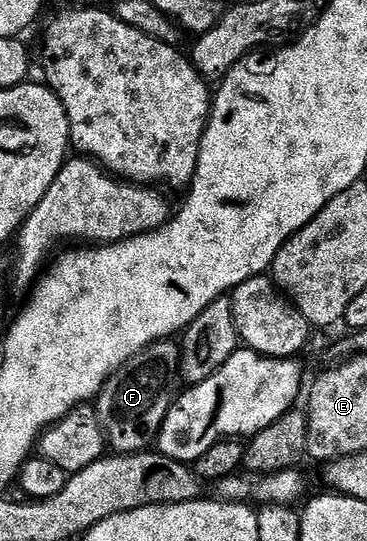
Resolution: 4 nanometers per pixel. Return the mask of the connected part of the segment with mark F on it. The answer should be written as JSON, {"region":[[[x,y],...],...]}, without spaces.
{"region":[[[167,338],[158,343],[151,343],[140,354],[123,363],[104,384],[103,391],[95,400],[95,414],[100,426],[104,428],[107,446],[113,452],[134,455],[149,450],[157,442],[168,410],[176,402],[182,387],[182,347],[179,342],[172,342],[176,341]]]}

